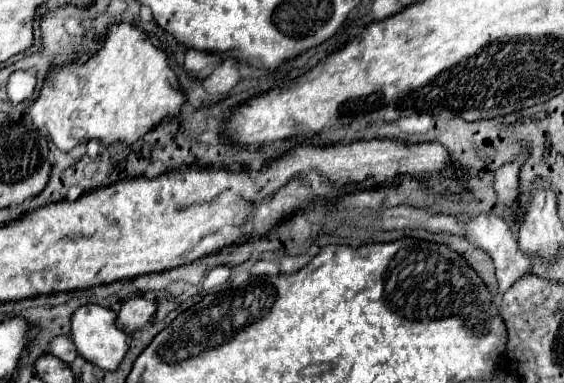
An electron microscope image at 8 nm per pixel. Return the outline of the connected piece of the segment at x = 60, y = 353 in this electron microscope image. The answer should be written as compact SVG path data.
M57 337L57 339L53 339L51 353L55 357L59 357L61 361L65 361L65 363L73 363L79 357L79 353L75 349L75 343L69 337Z

